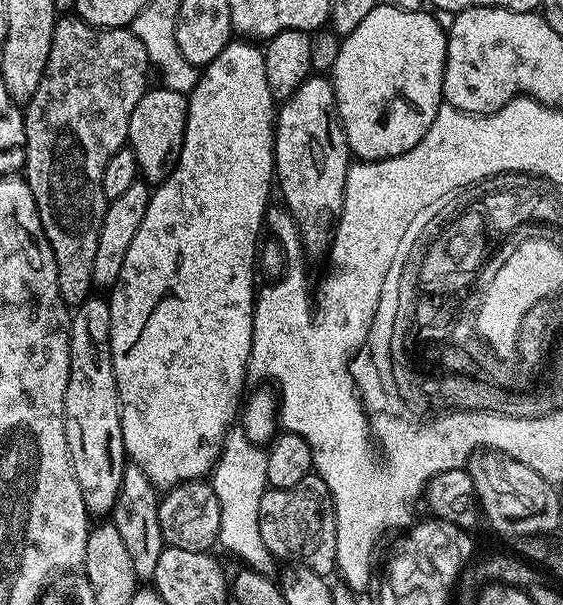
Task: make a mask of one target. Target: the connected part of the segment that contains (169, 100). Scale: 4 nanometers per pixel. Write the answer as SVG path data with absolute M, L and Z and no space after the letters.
M176 87L149 88L138 99L134 115L130 115L127 144L136 156L139 176L148 183L159 183L168 176L169 165L175 162L180 144L184 141L184 128L188 122L188 98Z

